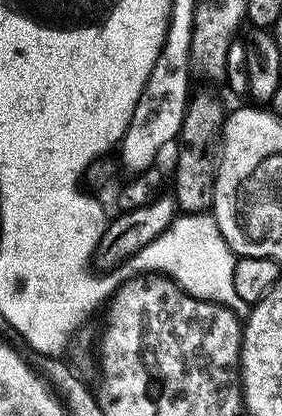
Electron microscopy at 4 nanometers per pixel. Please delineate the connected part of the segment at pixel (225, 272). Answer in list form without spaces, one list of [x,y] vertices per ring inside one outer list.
[[[179,213],[168,227],[167,232],[159,235],[145,249],[130,256],[132,272],[158,273],[172,279],[187,295],[194,299],[207,299],[234,311],[235,316],[245,321],[251,316],[252,304],[241,301],[233,289],[233,269],[236,254],[221,237],[217,221],[211,213]]]

